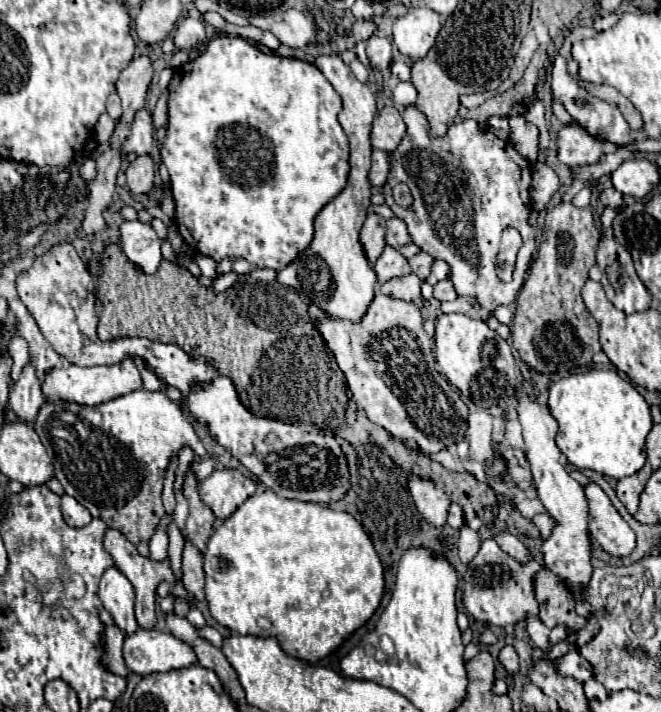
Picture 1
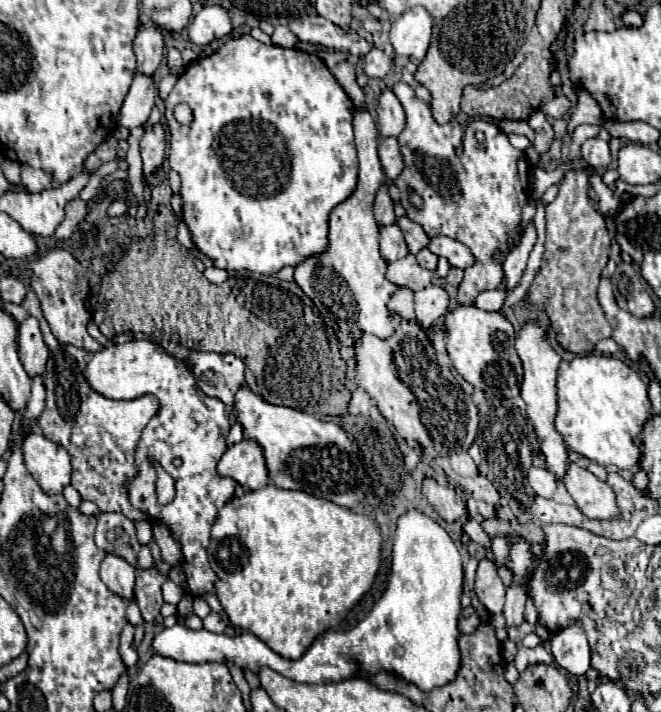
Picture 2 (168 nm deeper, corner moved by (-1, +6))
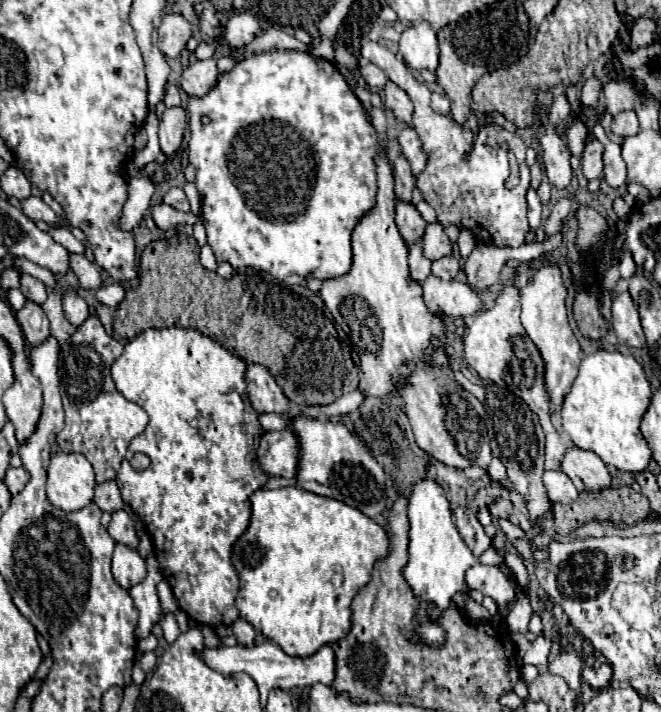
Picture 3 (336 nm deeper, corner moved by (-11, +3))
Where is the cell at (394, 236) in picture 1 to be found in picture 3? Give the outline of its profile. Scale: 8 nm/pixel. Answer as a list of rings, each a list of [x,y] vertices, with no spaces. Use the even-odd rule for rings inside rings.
[[[438,222],[426,226],[422,244],[424,244],[422,246],[422,252],[424,252],[424,256],[428,260],[436,260],[436,258],[442,258],[442,256],[450,256],[452,254],[452,244],[450,244],[444,228]]]

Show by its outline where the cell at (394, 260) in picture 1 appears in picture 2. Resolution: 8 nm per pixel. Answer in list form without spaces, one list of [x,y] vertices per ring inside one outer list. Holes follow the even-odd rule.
[[[396,223],[384,225],[380,229],[380,253],[382,253],[382,257],[388,263],[392,263],[392,261],[402,259],[402,257],[408,255],[404,233],[402,233],[402,229]]]

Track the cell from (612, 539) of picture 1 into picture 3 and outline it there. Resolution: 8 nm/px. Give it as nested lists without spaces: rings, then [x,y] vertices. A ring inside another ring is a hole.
[[[568,450],[562,460],[562,472],[570,476],[578,492],[602,492],[612,486],[612,476],[606,464],[590,450]]]

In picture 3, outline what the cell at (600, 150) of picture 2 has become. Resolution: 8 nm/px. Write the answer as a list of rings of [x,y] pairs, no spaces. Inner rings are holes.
[[[608,142],[604,146],[604,180],[612,186],[612,188],[620,188],[626,184],[626,164],[622,160],[620,154],[620,144],[616,142]]]

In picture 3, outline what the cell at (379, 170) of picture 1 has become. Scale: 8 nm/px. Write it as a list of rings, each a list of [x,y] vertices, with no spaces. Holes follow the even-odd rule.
[[[404,128],[398,136],[398,144],[402,148],[402,156],[410,162],[412,174],[418,176],[426,166],[426,154],[420,148],[420,140],[418,140],[418,134],[414,132],[414,128]]]

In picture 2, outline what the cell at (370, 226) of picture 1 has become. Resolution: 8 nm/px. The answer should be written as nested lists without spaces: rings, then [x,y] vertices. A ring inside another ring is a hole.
[[[382,183],[378,193],[376,193],[376,203],[374,203],[374,215],[378,217],[378,225],[390,225],[390,221],[396,221],[394,215],[394,203],[388,195],[388,185]]]

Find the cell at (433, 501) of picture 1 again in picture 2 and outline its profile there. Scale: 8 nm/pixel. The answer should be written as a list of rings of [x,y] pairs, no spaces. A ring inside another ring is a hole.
[[[426,479],[422,487],[424,487],[428,501],[432,503],[432,507],[440,513],[440,517],[444,521],[454,523],[456,519],[466,515],[466,503],[458,497],[458,493],[454,489],[442,487],[434,479]]]

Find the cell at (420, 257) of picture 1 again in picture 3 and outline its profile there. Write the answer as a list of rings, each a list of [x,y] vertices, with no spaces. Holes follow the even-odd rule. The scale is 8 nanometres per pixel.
[[[444,256],[444,258],[432,262],[432,274],[442,280],[452,280],[458,270],[460,270],[460,264],[454,256]]]

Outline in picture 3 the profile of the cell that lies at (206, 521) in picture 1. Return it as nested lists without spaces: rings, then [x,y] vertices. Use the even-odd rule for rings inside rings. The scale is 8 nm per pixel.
[[[186,328],[142,332],[124,346],[122,356],[114,360],[110,368],[118,392],[126,400],[142,406],[150,416],[146,430],[130,442],[126,460],[118,472],[116,484],[122,500],[140,514],[140,520],[154,542],[162,574],[170,582],[180,610],[196,622],[208,626],[232,624],[238,618],[238,610],[234,606],[234,598],[238,594],[238,574],[230,562],[230,550],[234,540],[248,528],[250,494],[262,488],[268,480],[254,458],[262,428],[258,424],[258,412],[252,410],[246,398],[244,370],[246,362],[232,356],[208,336],[202,336],[198,330]],[[136,452],[150,456],[150,468],[138,472],[130,466]]]

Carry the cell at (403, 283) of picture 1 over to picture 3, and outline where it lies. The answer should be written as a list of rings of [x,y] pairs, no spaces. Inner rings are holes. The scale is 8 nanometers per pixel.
[[[418,240],[410,248],[408,264],[410,264],[410,276],[412,276],[412,280],[424,284],[424,280],[430,276],[430,260],[422,256],[422,240]]]

